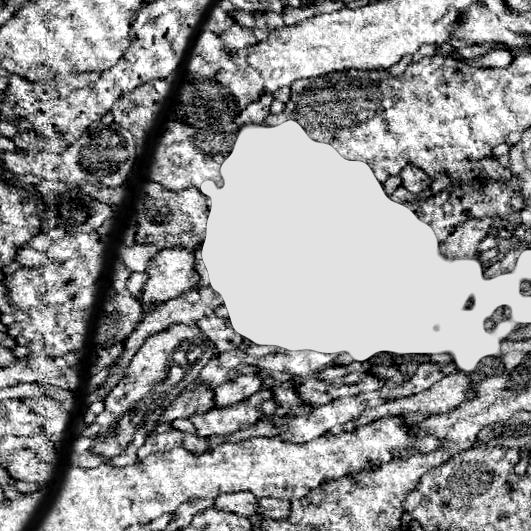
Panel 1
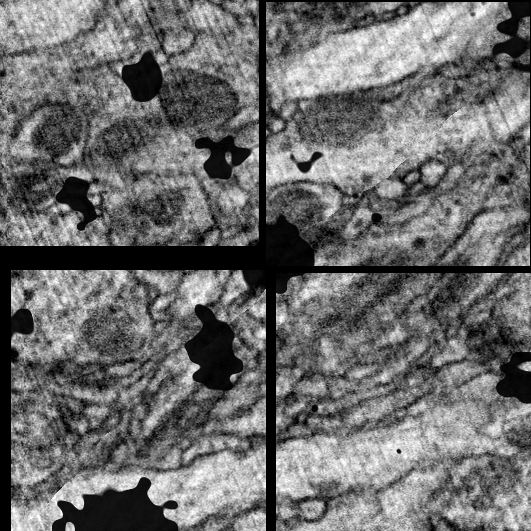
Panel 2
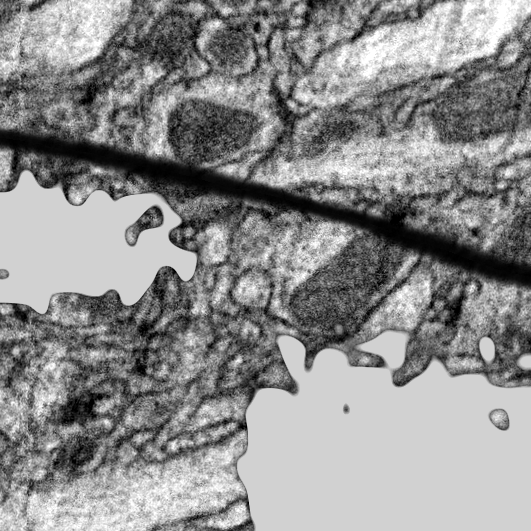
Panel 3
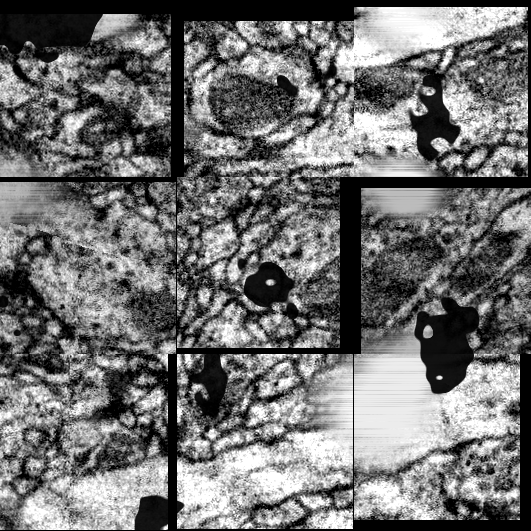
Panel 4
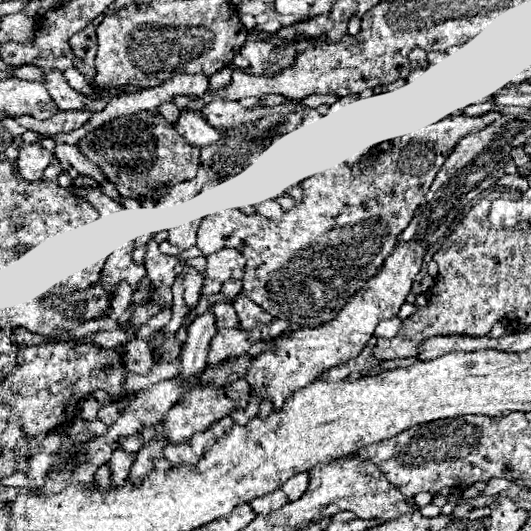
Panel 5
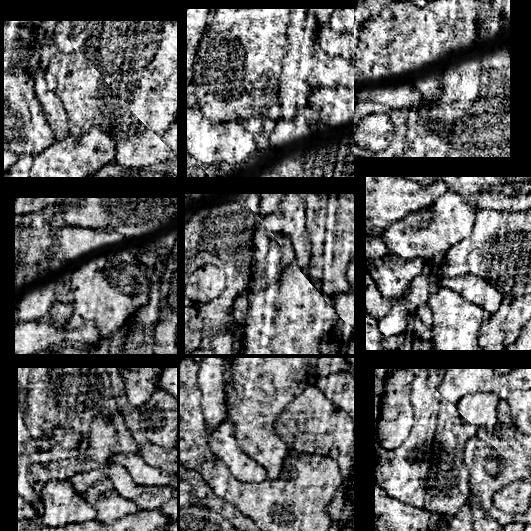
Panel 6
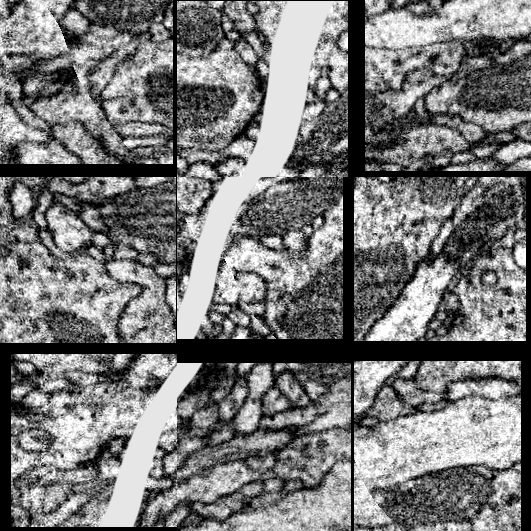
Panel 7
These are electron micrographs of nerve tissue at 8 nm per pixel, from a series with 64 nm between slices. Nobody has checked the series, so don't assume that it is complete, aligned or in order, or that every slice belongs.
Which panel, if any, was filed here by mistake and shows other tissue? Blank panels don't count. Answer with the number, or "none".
6

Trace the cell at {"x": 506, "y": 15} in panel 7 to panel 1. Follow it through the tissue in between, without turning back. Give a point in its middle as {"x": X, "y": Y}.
{"x": 372, "y": 38}

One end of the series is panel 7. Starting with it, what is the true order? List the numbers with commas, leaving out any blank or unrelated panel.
7, 5, 3, 4, 2, 1

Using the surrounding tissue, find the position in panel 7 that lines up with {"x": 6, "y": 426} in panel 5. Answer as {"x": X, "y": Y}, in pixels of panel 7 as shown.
{"x": 28, "y": 460}

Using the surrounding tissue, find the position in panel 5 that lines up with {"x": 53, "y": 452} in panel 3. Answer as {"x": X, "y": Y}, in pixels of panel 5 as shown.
{"x": 47, "y": 455}

